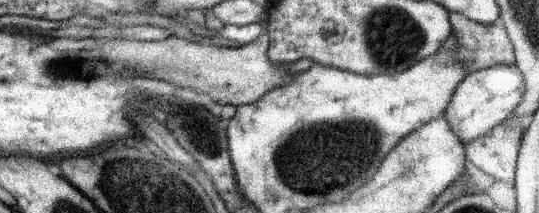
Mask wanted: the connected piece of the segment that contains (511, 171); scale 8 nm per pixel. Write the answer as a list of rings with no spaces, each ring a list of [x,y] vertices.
[[[510,117],[497,124],[488,135],[465,142],[466,158],[496,181],[515,185],[523,134],[520,118]]]

